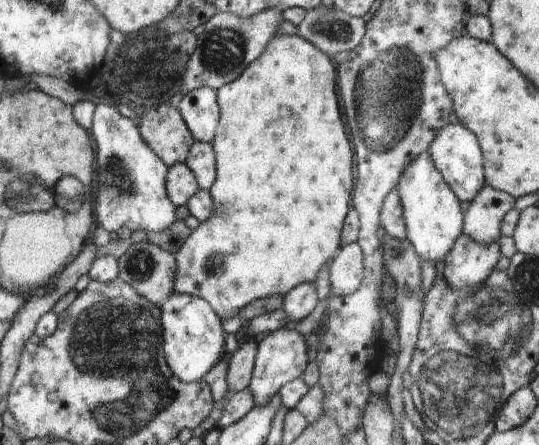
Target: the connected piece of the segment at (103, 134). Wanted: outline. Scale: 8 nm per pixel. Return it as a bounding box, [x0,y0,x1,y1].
[90,103,176,235]

